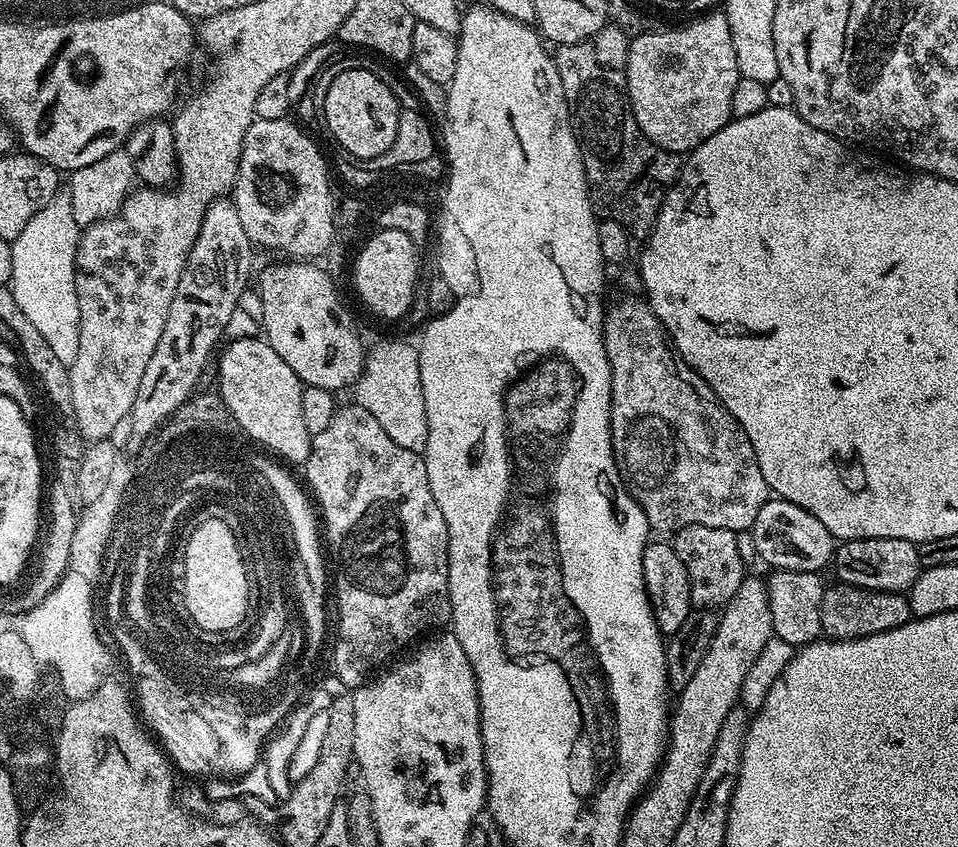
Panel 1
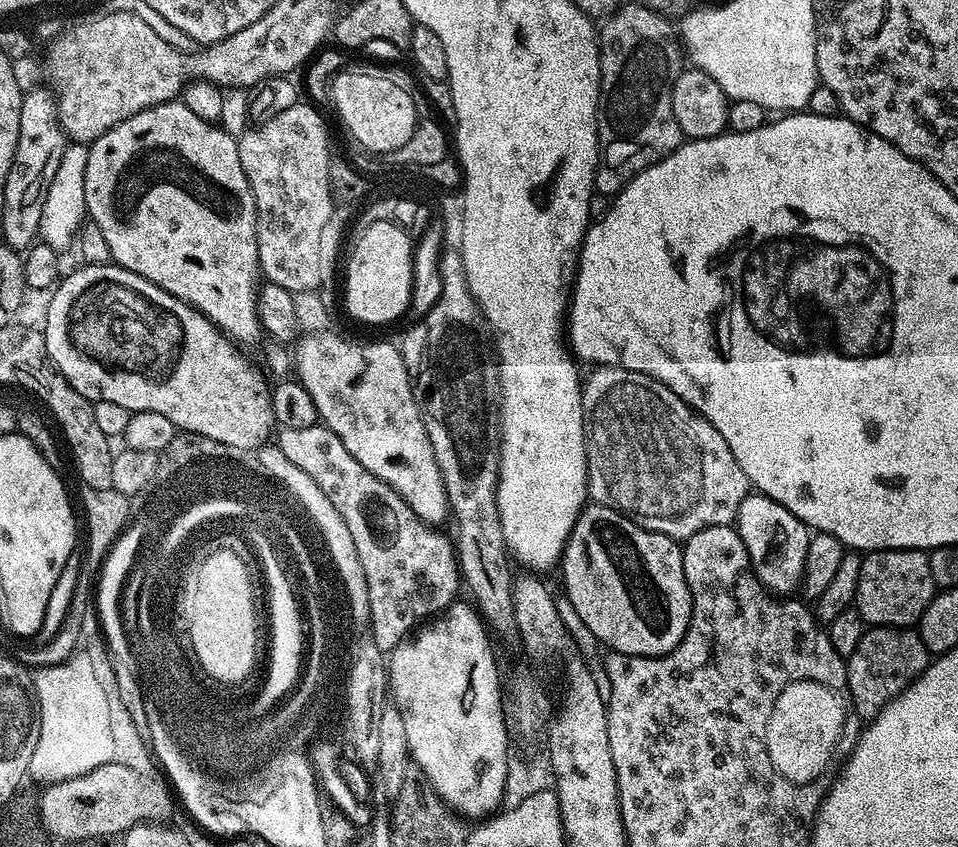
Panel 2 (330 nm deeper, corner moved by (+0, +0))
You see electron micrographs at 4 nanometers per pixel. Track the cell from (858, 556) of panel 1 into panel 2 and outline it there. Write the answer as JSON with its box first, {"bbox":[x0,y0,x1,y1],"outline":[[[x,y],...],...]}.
{"bbox":[854,548,937,628],"outline":[[[882,548],[869,551],[861,559],[854,607],[865,625],[907,628],[919,621],[937,591],[930,574],[927,551],[918,548]]]}

